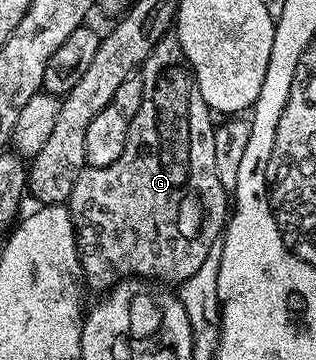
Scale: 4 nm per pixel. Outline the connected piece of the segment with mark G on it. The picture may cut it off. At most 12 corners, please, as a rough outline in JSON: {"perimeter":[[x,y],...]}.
{"perimeter":[[178,39],[68,199],[92,285],[181,284],[228,221]]}

